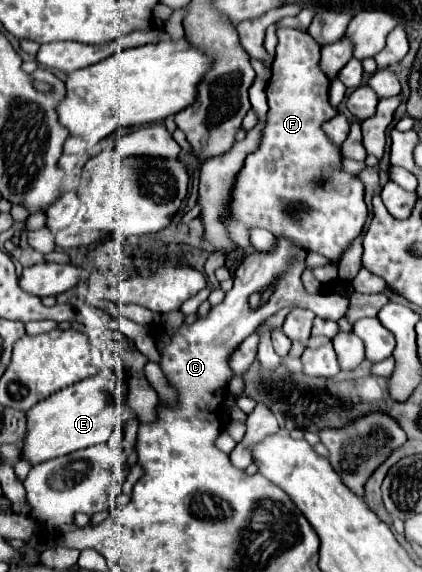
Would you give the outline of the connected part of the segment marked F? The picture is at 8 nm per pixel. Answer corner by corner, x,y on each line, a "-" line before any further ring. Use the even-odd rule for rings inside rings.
278,28
278,46
276,58
272,62
272,78
268,82
268,116
262,130
260,144
256,152
250,152
244,160
242,170
236,174
236,182
232,186
232,202
228,204
228,232
236,246
250,248
248,230
258,226
270,230
274,236
286,236
296,244
306,246
306,250
314,250
324,254
330,260
338,260
348,244
360,234
364,228
368,208
364,204
364,186
360,178
352,174
344,174
340,170
340,148
330,142
330,138
322,132
322,122
334,118
338,110
328,102
328,86
330,80
318,66
320,62
320,44
308,34
292,28
-
324,178
322,186
316,186
316,180

